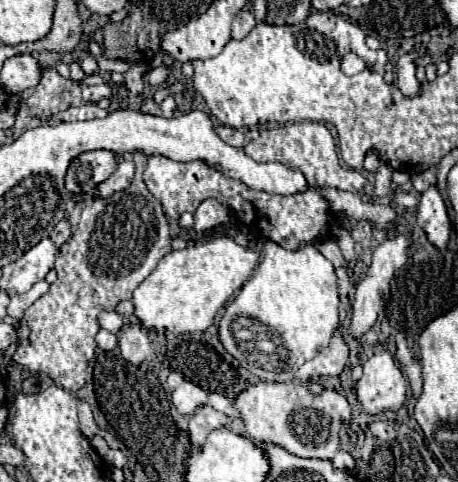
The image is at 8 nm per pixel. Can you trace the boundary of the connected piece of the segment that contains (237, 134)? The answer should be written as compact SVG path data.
M218 125L214 131L218 133L218 137L220 137L224 143L228 143L228 145L232 145L232 147L244 147L244 145L246 145L246 135L244 135L242 131L234 129L234 127Z

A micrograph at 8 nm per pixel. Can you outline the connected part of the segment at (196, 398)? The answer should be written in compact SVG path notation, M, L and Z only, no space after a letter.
M186 381L172 393L172 403L180 415L192 415L196 411L196 405L200 407L206 403L206 397L208 393L202 387L194 385L192 381Z

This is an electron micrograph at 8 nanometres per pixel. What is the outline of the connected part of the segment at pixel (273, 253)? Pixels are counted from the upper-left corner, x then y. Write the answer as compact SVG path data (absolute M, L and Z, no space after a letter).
M266 241L258 269L220 319L220 341L258 379L292 381L298 367L328 345L338 327L338 301L334 267L314 245L288 251Z

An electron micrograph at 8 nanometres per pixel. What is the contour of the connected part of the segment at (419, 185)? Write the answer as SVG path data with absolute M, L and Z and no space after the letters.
M437 165L431 167L420 173L414 173L412 175L412 185L418 193L424 193L431 185L436 186L437 184Z

